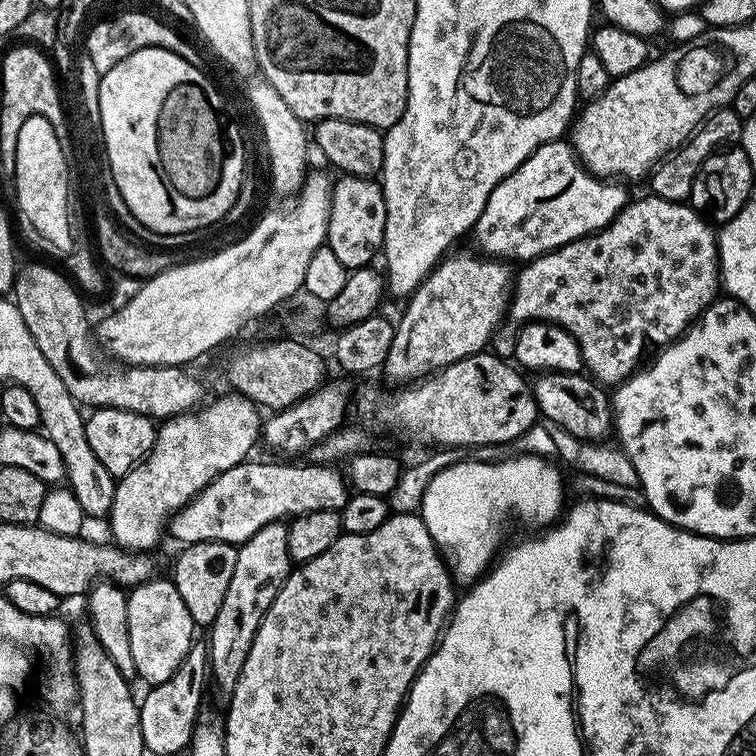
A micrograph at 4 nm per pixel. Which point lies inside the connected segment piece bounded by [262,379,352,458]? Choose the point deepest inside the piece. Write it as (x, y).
(298, 428)

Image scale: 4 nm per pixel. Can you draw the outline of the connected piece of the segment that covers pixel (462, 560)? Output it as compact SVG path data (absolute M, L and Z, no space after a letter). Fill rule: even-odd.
M512 454L498 462L462 461L434 474L426 486L418 515L426 530L430 530L430 538L440 549L457 585L475 584L492 567L511 516L533 524L536 530L547 529L561 519L566 508L566 480L560 477L559 470L551 459Z

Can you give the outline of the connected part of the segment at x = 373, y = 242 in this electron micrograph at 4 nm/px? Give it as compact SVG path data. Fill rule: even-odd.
M341 175L332 186L332 201L330 202L330 218L328 219L328 239L326 247L334 250L334 255L341 260L342 266L346 266L349 270L353 268L367 268L373 263L372 259L377 259L378 253L384 247L384 231L386 230L386 202L384 201L384 189L375 179L366 176L346 176Z

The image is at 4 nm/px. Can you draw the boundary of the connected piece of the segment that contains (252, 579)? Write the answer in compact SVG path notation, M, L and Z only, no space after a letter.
M277 522L262 526L262 530L254 534L254 538L236 548L234 574L230 577L226 599L218 609L218 618L214 618L210 626L209 632L212 633L206 637L210 696L216 699L220 710L226 710L230 706L234 686L238 686L242 666L246 666L250 646L254 646L254 634L258 634L258 626L262 626L266 610L270 610L274 598L278 598L278 590L282 590L293 567L288 546L287 523Z

